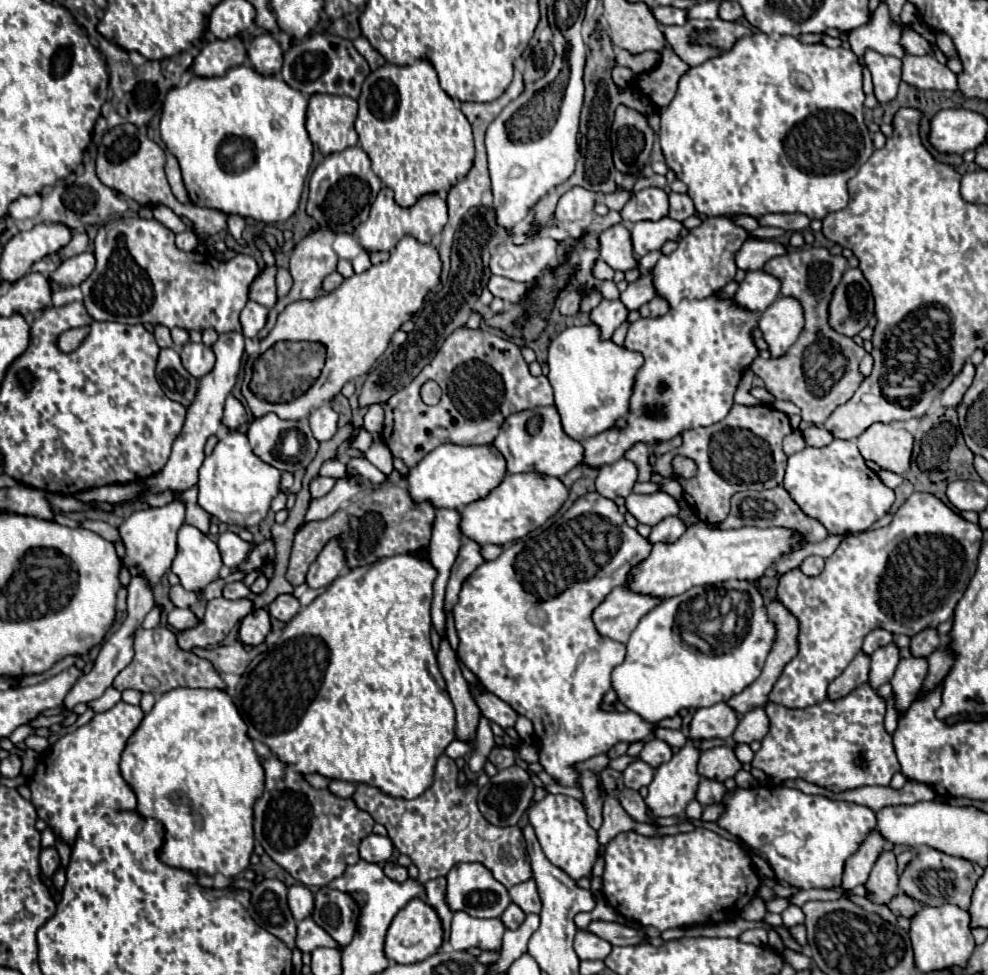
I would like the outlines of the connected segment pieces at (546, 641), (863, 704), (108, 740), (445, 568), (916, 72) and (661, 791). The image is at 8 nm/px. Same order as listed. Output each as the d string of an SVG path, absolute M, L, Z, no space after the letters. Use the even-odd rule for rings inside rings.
M588 493L584 497L580 497L562 517L558 517L548 529L538 531L538 535L530 535L526 539L522 539L520 543L516 541L512 547L504 549L504 553L494 559L494 561L486 561L482 563L462 585L460 591L460 599L454 605L454 625L456 625L456 633L460 639L460 647L458 647L458 655L464 661L464 665L478 677L480 685L494 693L498 699L506 701L518 715L524 715L526 719L532 721L534 725L534 739L536 739L536 747L538 747L538 757L540 757L540 765L544 767L544 771L562 787L580 787L578 779L580 779L580 771L576 769L576 763L588 761L594 755L606 753L610 747L614 747L620 741L638 741L644 739L646 735L650 735L654 731L654 725L644 721L640 715L632 711L602 711L602 701L604 701L604 693L608 689L612 689L612 681L610 681L610 673L614 667L618 667L624 661L626 655L626 647L610 637L602 637L590 617L590 613L594 613L594 609L606 599L606 593L610 593L610 589L624 585L630 579L630 573L634 571L634 565L640 565L642 561L646 561L646 557L650 555L652 545L638 535L636 529L626 525L624 515L618 511L616 503L612 499L602 497L600 493ZM538 609L544 613L544 621L538 621Z
M862 683L858 689L852 689L846 697L830 699L826 697L822 703L816 703L806 709L786 709L778 703L768 703L766 707L770 719L770 731L762 739L762 751L758 751L752 759L752 767L762 769L768 777L776 781L802 777L818 787L830 789L832 793L844 793L866 785L890 785L894 773L900 771L892 737L884 729L886 715L886 699L878 695L878 691L870 683Z
M120 701L104 713L96 713L90 723L66 733L42 762L38 762L32 779L28 781L32 805L36 807L38 817L42 817L68 845L74 843L86 815L106 813L108 809L136 809L136 795L130 785L126 785L118 763L128 737L134 733L142 717L144 713L140 705Z
M438 509L432 529L432 541L428 547L430 561L438 569L438 577L434 581L434 599L432 599L432 625L440 637L446 637L444 591L450 577L450 569L454 565L454 557L458 557L458 549L462 545L460 521L462 515L456 509Z
M904 55L902 81L916 89L958 91L958 77L946 65L938 63L932 55Z
M686 741L686 745L664 765L660 765L654 773L652 783L648 785L648 797L646 797L646 805L650 807L654 817L678 817L684 815L686 805L696 797L696 789L700 783L696 765L698 765L698 757L700 757L700 749L696 745L696 741Z

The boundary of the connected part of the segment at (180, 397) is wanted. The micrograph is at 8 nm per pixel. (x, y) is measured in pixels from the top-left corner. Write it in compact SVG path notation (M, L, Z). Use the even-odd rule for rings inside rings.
M174 349L160 351L156 377L166 397L182 403L184 407L190 407L190 401L194 401L198 391L198 379L190 377L190 373L184 369L180 361L180 355Z

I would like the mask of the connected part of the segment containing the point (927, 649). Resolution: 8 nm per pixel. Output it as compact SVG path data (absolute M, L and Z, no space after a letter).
M930 627L930 629L922 629L922 633L912 637L910 649L912 649L912 655L928 657L938 645L940 645L940 635L938 635L936 629Z

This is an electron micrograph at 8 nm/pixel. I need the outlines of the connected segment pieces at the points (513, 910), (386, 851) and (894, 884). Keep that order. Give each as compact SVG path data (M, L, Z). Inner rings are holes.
M510 903L510 905L506 907L506 911L502 913L500 919L502 919L502 923L504 923L506 929L518 929L518 927L522 925L522 921L526 919L526 915L524 915L524 911L522 911L518 905Z
M368 835L366 839L362 839L360 845L360 859L368 861L368 863L386 863L392 857L392 841L388 837L380 837L380 835Z
M884 849L866 881L868 899L874 903L888 903L898 893L898 875L896 875L896 855L890 849Z

